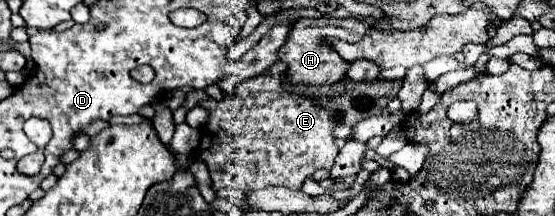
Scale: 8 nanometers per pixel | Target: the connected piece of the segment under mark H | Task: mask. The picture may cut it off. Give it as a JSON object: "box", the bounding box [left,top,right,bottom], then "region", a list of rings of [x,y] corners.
{"box":[278,17,370,85],"region":[[[320,17],[320,19],[300,19],[296,25],[292,25],[292,33],[288,35],[288,41],[284,49],[280,49],[278,57],[288,63],[288,79],[292,85],[332,85],[344,79],[348,71],[348,61],[344,61],[328,43],[328,37],[336,37],[342,41],[360,41],[370,29],[366,21],[346,17],[346,19],[334,19],[334,17]]]}

